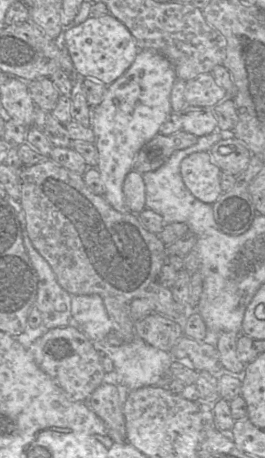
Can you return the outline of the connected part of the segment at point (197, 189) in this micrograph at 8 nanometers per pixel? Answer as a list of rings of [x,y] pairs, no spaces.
[[[195,152],[185,157],[180,173],[188,190],[203,203],[212,205],[222,194],[221,170],[209,152]]]

